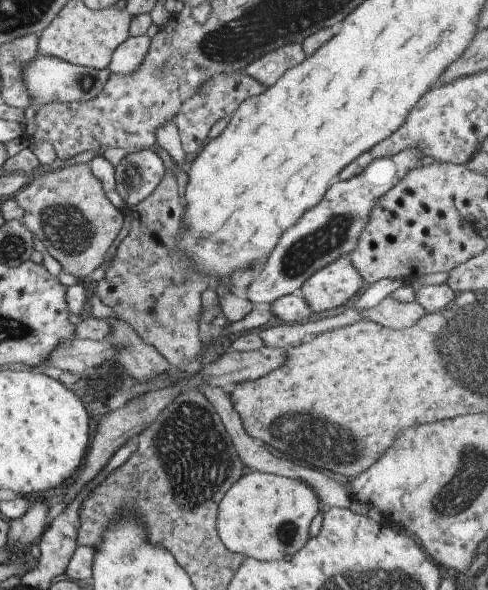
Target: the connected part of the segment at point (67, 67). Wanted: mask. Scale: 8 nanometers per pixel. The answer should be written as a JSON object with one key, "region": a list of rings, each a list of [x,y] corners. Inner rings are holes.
{"region":[[[37,53],[36,56],[33,56],[32,60],[29,60],[21,68],[21,81],[31,101],[23,110],[20,121],[20,127],[23,129],[26,138],[34,131],[34,115],[41,106],[55,102],[69,103],[90,100],[102,90],[109,73],[107,68],[91,69],[73,65],[42,53]]]}

